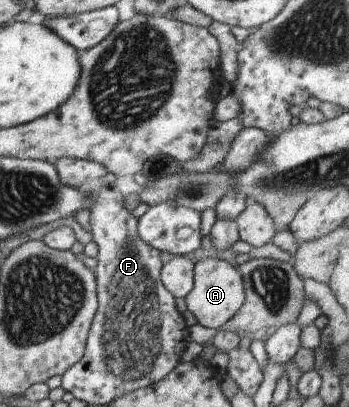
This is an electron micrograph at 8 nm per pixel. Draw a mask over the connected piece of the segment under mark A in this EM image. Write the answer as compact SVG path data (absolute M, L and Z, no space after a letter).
M200 256L193 266L193 285L184 297L185 307L203 327L217 328L234 316L244 302L241 276L236 267L228 265L215 256Z

